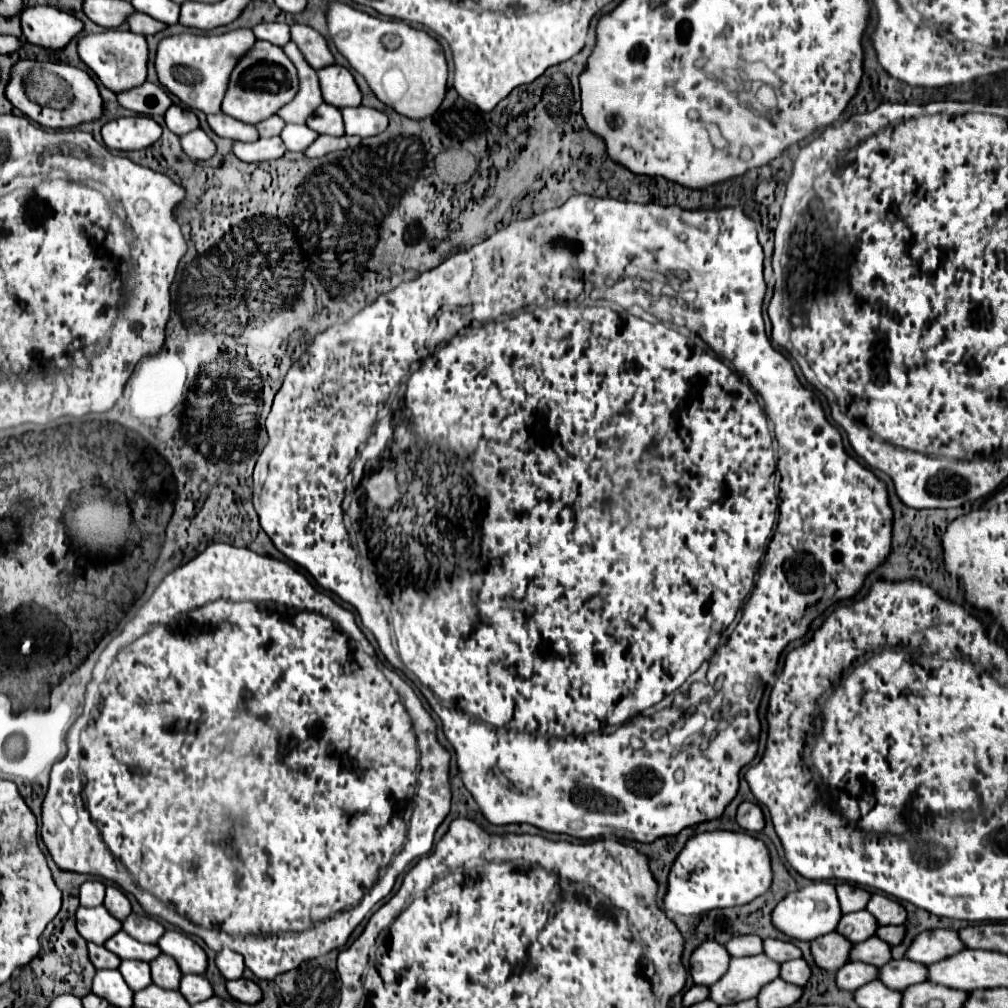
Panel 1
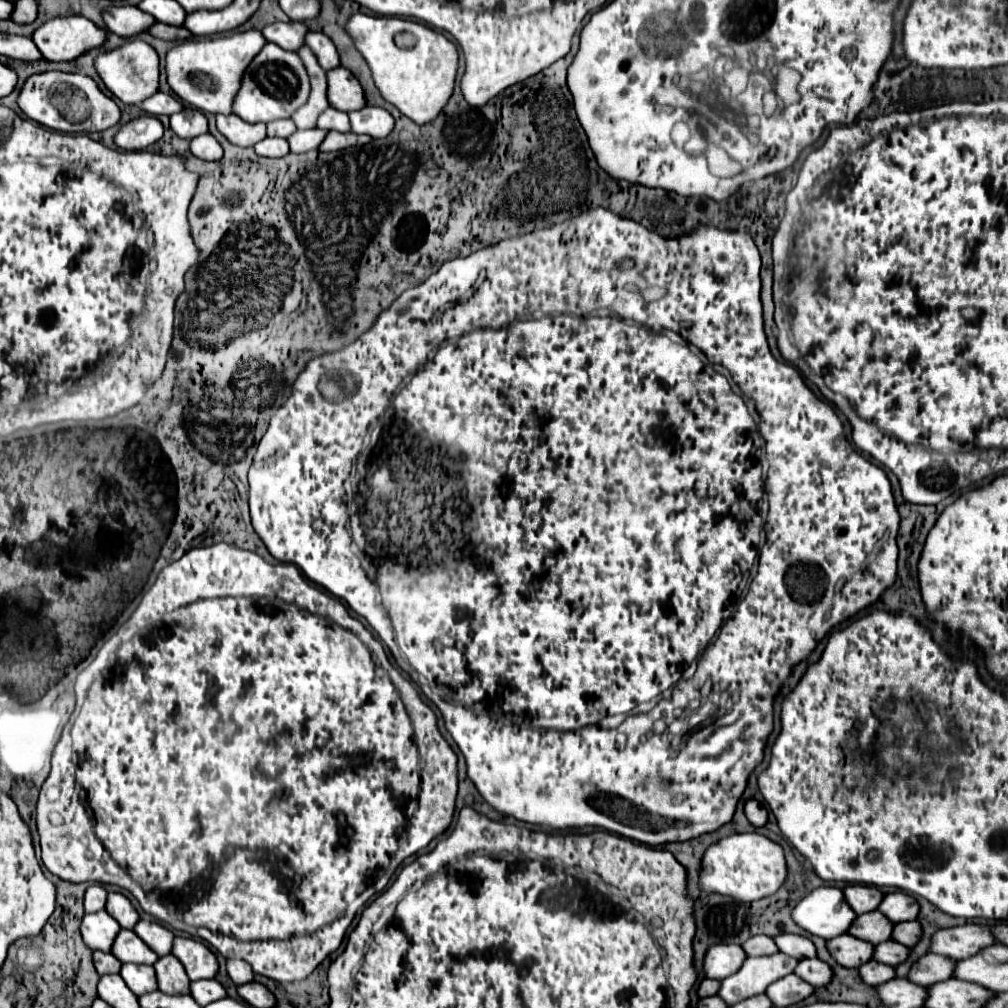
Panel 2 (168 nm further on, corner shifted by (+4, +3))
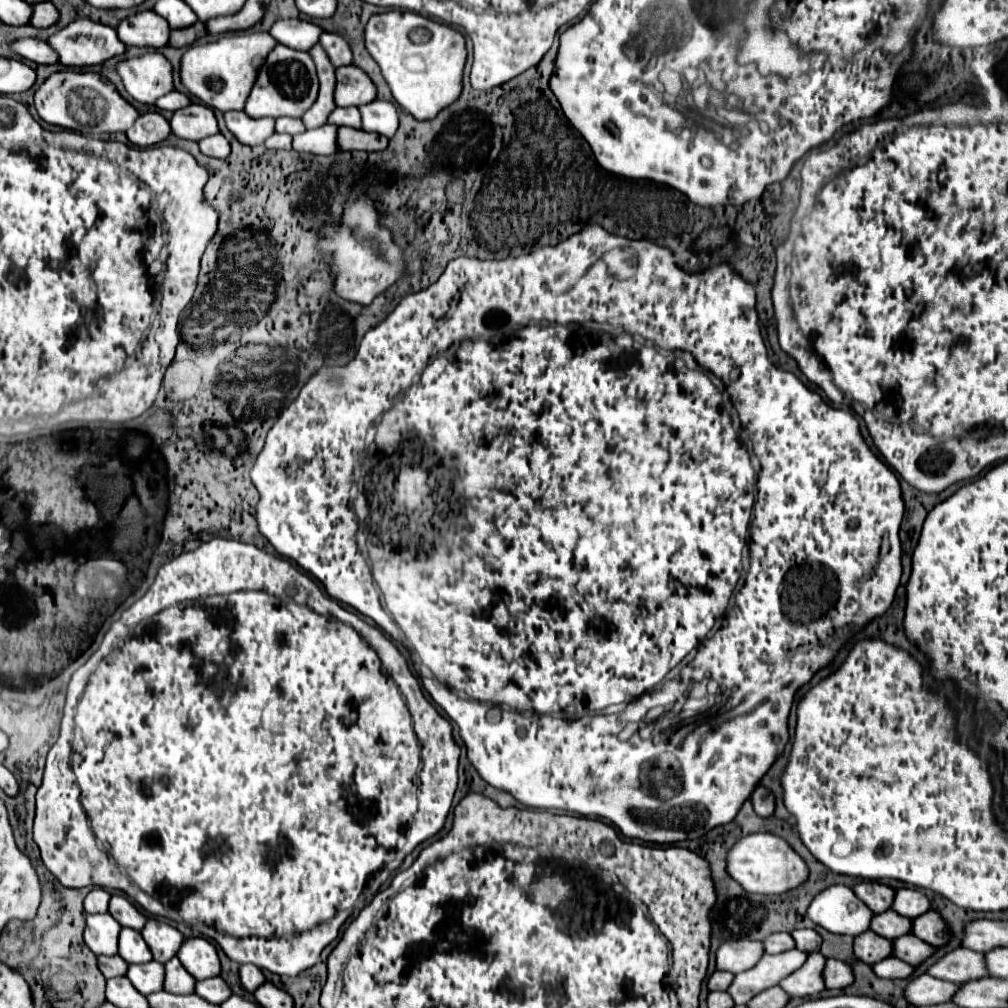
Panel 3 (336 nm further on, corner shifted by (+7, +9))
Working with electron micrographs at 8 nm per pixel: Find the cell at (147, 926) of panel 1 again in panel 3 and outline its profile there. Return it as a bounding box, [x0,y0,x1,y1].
[141,919,185,963]

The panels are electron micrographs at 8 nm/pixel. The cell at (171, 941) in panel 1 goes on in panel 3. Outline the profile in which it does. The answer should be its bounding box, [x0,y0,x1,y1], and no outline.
[177,937,221,981]

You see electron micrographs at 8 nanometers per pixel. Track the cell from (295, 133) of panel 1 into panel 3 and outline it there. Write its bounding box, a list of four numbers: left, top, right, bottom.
[293,125,337,155]

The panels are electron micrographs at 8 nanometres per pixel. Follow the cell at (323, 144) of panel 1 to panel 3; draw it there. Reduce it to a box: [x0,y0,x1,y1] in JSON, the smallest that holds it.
[337,127,389,151]

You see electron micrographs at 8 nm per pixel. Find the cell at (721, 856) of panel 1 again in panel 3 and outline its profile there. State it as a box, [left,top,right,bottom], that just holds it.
[727,833,809,895]

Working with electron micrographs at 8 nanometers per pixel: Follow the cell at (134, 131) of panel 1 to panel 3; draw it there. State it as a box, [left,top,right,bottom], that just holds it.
[127,113,171,147]

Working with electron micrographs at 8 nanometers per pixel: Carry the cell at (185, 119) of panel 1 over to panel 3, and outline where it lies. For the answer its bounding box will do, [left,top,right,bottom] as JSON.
[171,103,219,141]

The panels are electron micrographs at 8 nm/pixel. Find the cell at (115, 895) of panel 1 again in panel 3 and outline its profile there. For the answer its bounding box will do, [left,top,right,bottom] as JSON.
[109,895,147,931]

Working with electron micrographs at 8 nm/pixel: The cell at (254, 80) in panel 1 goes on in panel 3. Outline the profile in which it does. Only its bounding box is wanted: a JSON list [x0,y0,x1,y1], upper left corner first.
[245,45,319,117]

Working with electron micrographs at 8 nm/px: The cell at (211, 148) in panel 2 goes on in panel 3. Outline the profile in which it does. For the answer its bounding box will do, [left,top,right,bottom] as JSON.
[199,133,231,159]

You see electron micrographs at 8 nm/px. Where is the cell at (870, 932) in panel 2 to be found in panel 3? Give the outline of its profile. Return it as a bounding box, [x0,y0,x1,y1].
[871,911,911,939]

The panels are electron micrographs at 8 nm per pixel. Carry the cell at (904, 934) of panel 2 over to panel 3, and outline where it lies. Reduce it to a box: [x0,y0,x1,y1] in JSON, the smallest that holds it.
[913,911,951,947]

